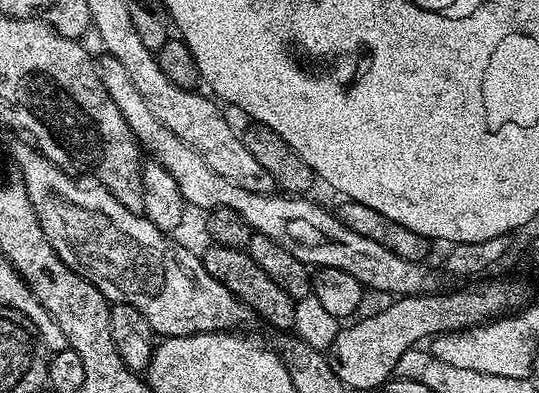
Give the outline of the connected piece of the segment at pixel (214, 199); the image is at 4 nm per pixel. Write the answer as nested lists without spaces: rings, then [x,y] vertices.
[[[107,55],[101,56],[98,61],[100,78],[114,103],[118,103],[118,111],[126,119],[130,131],[135,135],[137,142],[145,154],[151,160],[162,163],[166,171],[178,182],[178,191],[182,191],[185,202],[196,209],[211,211],[230,207],[230,211],[238,211],[242,219],[252,228],[253,233],[266,235],[266,239],[274,239],[278,247],[286,247],[294,259],[302,264],[325,269],[326,267],[338,267],[338,271],[347,271],[354,275],[358,283],[365,290],[376,293],[392,293],[393,298],[408,296],[426,296],[438,294],[445,288],[444,281],[436,269],[431,269],[431,264],[422,261],[402,259],[402,255],[394,255],[394,251],[386,251],[379,243],[365,239],[355,231],[350,231],[346,223],[342,223],[335,212],[323,209],[315,205],[304,195],[285,195],[280,191],[271,193],[259,193],[258,191],[246,191],[243,187],[237,187],[230,183],[230,179],[222,179],[218,171],[210,171],[206,167],[206,159],[194,151],[194,147],[186,147],[170,127],[166,127],[146,107],[146,99],[138,95],[138,87],[126,75],[126,67],[118,63],[118,59]]]

